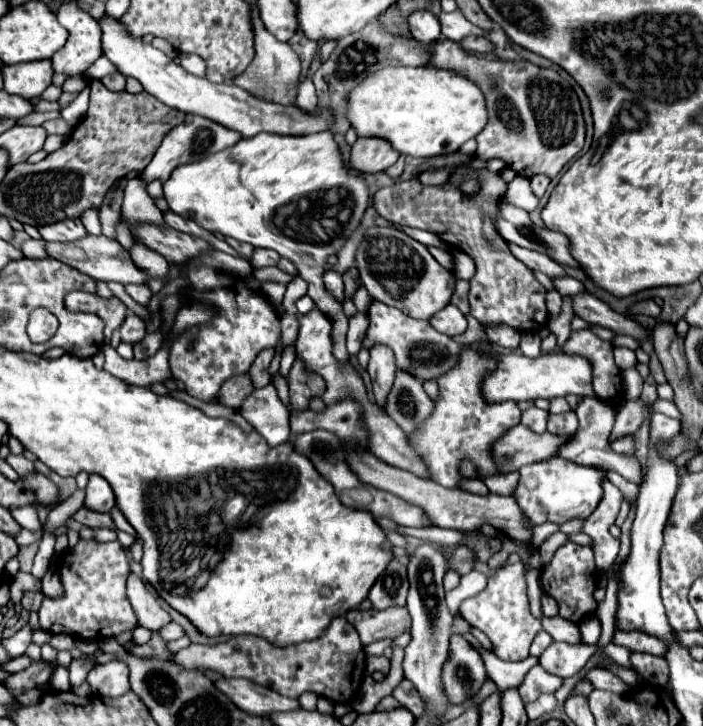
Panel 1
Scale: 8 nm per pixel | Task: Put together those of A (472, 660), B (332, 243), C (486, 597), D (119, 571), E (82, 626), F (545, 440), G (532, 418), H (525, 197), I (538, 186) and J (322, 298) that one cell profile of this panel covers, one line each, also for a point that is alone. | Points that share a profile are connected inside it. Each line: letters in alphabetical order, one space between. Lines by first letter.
A
B J
C
D E
F
G
H
I

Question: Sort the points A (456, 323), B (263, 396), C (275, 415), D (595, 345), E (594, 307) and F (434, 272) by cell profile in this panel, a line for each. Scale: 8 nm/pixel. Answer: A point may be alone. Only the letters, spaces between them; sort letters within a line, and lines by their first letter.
A
B C
D
E
F

